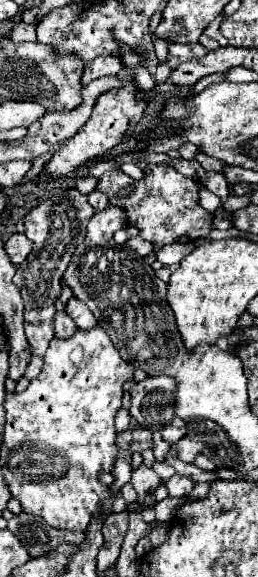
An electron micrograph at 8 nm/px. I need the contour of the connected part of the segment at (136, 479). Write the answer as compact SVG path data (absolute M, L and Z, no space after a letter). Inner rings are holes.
M141 464L139 470L133 472L131 484L133 484L133 488L135 488L137 494L139 494L139 504L143 505L143 498L145 498L149 492L157 490L157 486L161 484L161 478L159 478L149 466Z

